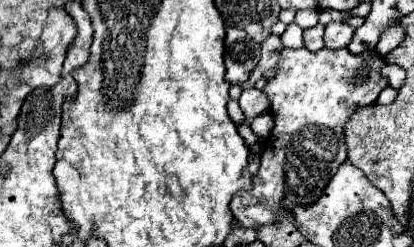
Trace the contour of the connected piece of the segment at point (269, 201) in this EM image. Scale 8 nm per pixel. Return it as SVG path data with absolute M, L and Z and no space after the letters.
M306 47L302 49L284 49L280 63L278 63L278 73L276 77L266 85L266 95L272 101L270 115L274 117L274 129L270 131L268 145L262 153L262 165L256 177L252 177L252 191L240 191L234 197L234 217L240 221L244 227L258 229L258 225L272 223L274 221L274 211L276 207L290 207L294 205L310 205L314 203L332 175L338 171L338 167L346 161L348 157L348 145L344 145L344 125L350 121L352 113L358 107L374 105L380 91L388 85L388 79L382 77L382 67L386 65L386 57L382 57L376 49L370 49L366 53L350 53L348 49L320 49L320 51L308 51Z

